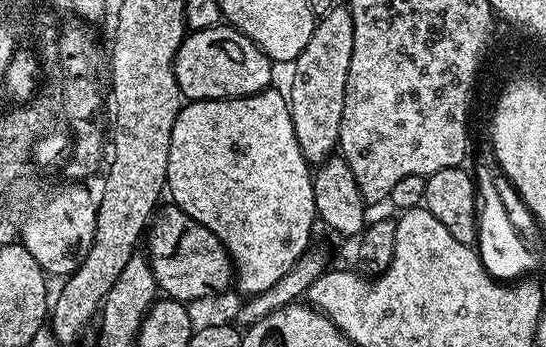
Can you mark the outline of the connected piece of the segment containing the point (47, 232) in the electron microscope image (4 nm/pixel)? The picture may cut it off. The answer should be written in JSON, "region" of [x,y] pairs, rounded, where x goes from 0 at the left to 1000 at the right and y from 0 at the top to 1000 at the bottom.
{"region":[[[130,527],[119,545],[104,542],[86,599],[46,625],[35,651],[35,692],[88,793],[123,804],[158,746],[172,700],[178,571],[159,530]]]}

